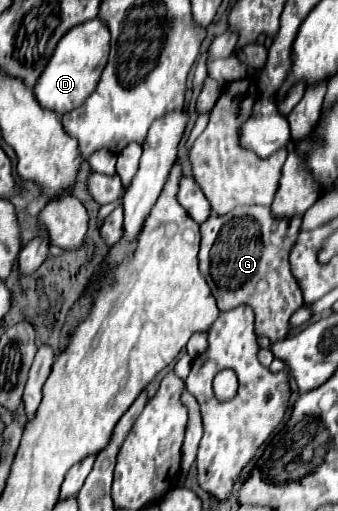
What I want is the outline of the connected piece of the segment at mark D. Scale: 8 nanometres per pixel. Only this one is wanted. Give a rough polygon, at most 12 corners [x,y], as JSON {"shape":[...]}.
{"shape":[[99,17],[67,31],[37,81],[63,115],[95,91],[111,49]]}

